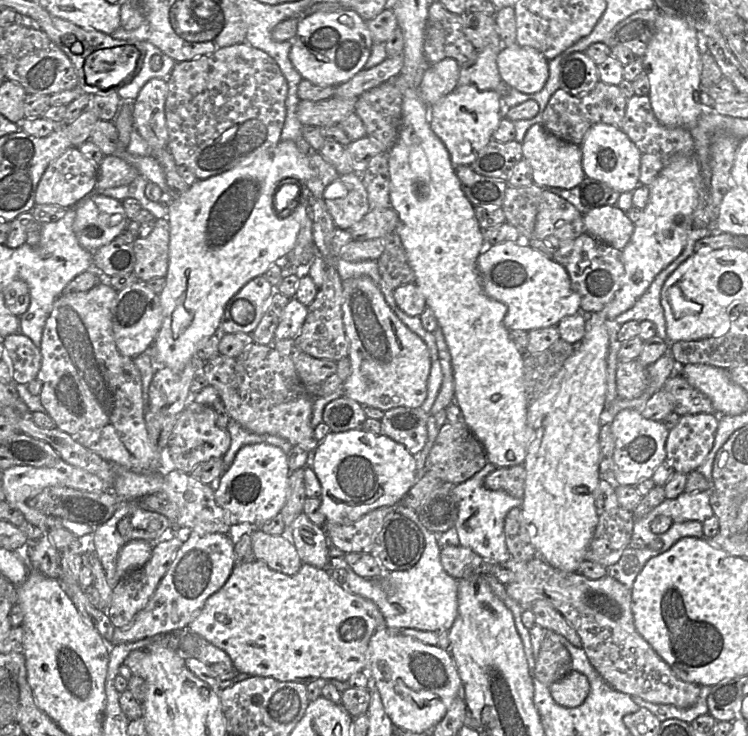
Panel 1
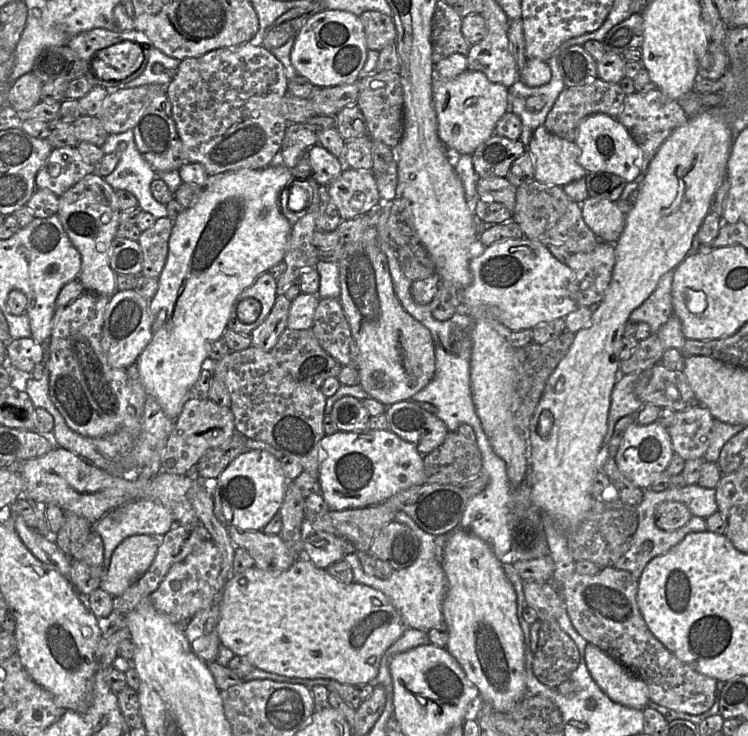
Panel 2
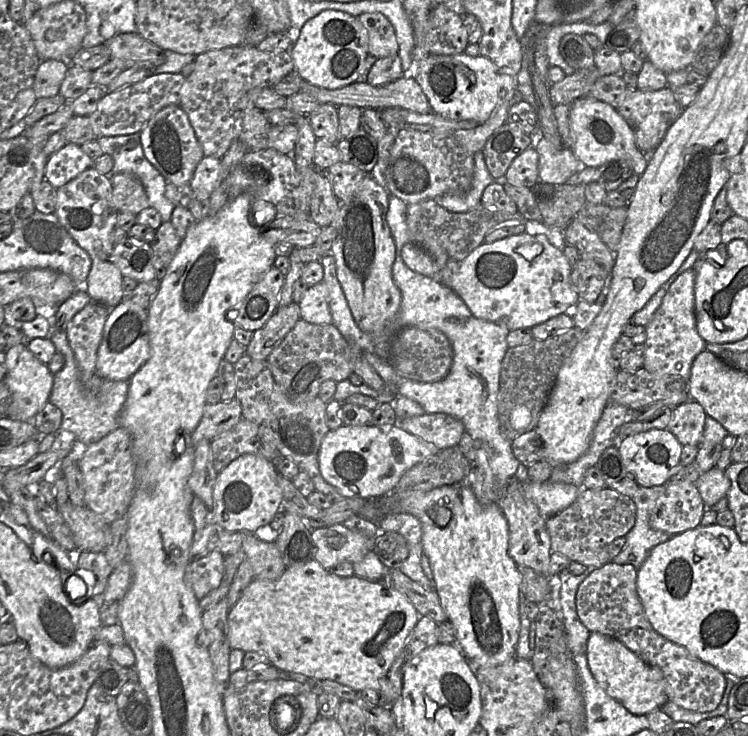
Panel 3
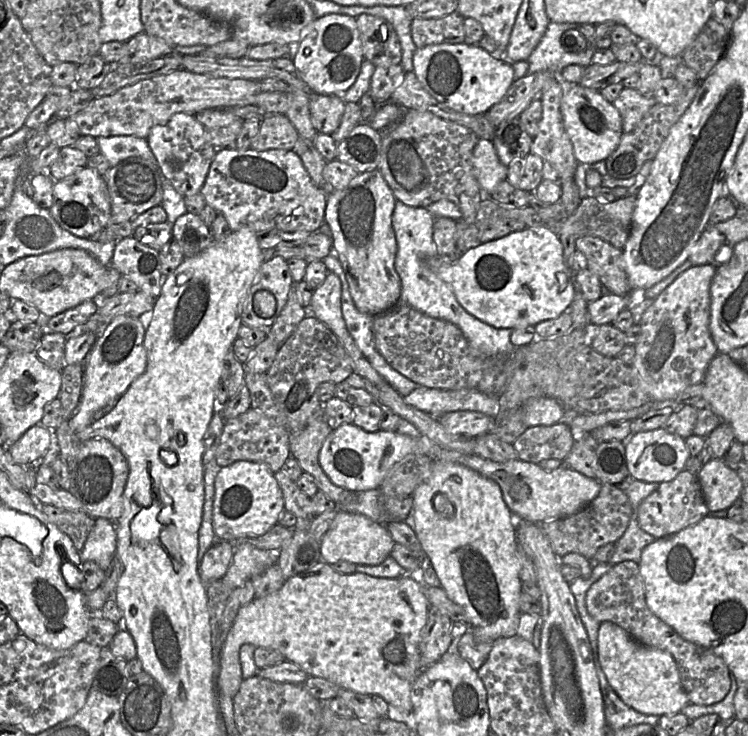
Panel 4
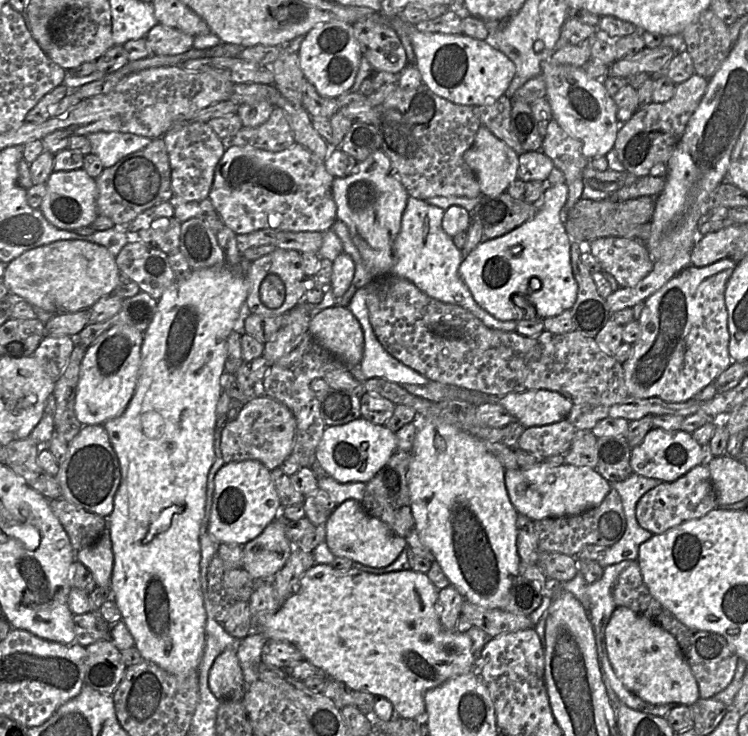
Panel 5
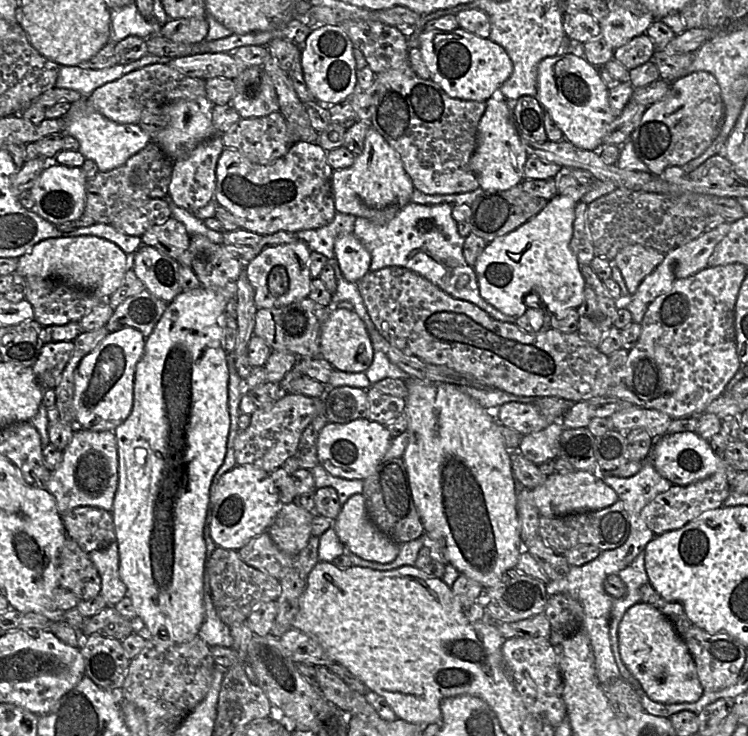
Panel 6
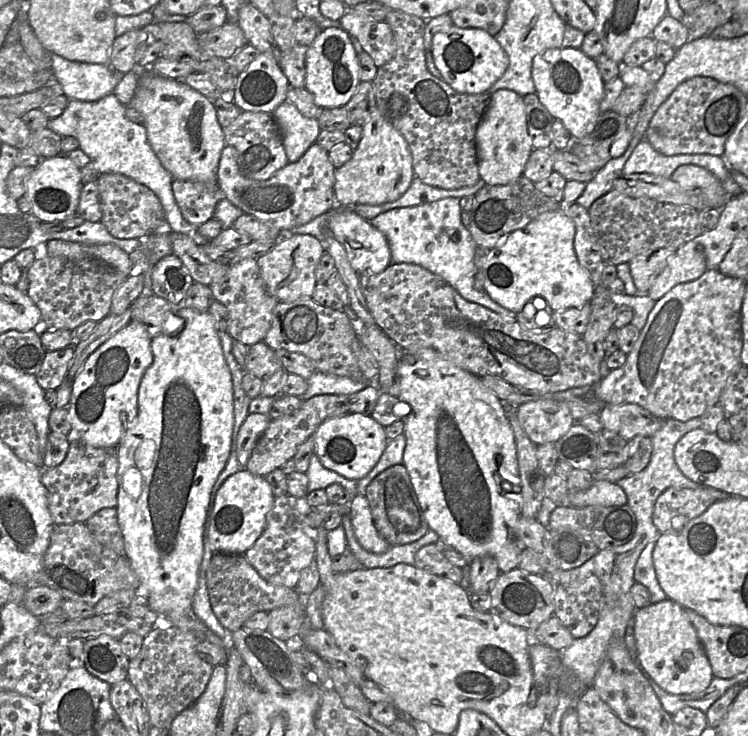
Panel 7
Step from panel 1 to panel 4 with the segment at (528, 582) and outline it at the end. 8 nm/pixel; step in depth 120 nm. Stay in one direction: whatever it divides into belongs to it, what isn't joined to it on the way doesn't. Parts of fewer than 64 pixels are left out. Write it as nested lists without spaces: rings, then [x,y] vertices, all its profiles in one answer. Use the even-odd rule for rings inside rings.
[[[624,561],[611,566],[608,572],[590,586],[585,601],[588,613],[598,622],[612,622],[640,644],[671,654],[679,671],[682,688],[691,704],[712,705],[720,702],[729,692],[731,673],[722,658],[710,649],[683,639],[648,608],[637,563]]]

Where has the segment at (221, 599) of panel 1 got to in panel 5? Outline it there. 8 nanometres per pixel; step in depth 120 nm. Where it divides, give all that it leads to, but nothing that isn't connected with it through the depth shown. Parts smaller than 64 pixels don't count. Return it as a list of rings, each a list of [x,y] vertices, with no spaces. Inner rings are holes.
[[[315,564],[300,579],[296,592],[280,606],[276,613],[266,618],[256,618],[256,630],[252,632],[261,632],[268,640],[292,643],[301,652],[304,660],[322,669],[328,679],[340,681],[352,690],[368,692],[375,697],[383,697],[392,704],[397,716],[405,719],[415,719],[425,713],[424,695],[428,690],[443,684],[450,678],[473,672],[476,664],[476,659],[472,653],[472,641],[468,634],[457,632],[454,629],[445,630],[442,627],[435,609],[438,591],[427,574],[410,569],[375,575],[353,567],[349,570],[337,570],[330,564]],[[226,648],[215,660],[209,673],[209,687],[221,701],[242,700],[246,691],[237,649]]]

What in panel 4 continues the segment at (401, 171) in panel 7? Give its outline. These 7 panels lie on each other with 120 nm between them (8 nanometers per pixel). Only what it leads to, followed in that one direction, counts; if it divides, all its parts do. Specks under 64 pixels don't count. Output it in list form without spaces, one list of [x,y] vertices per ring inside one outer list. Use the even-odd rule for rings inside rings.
[[[375,169],[375,170],[371,170],[371,171],[367,171],[363,173],[358,173],[358,175],[348,184],[346,188],[341,189],[341,190],[328,191],[328,196],[327,196],[327,205],[325,209],[325,221],[331,229],[332,251],[338,258],[341,264],[341,267],[343,271],[345,272],[346,279],[349,285],[350,294],[354,301],[355,306],[360,312],[371,315],[373,317],[380,315],[388,311],[392,307],[394,307],[400,300],[400,296],[401,296],[401,281],[395,269],[397,242],[396,242],[395,232],[392,226],[392,214],[395,208],[396,201],[397,200],[391,188],[389,187],[389,185],[383,178],[379,169]]]

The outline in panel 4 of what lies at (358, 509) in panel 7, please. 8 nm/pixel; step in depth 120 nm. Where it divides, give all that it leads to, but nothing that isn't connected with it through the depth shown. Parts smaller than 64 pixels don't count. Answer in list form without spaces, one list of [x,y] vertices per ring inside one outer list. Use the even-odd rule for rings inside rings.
[[[338,510],[329,530],[320,541],[321,559],[327,564],[347,561],[362,565],[379,565],[390,556],[395,541],[384,524],[363,514]]]

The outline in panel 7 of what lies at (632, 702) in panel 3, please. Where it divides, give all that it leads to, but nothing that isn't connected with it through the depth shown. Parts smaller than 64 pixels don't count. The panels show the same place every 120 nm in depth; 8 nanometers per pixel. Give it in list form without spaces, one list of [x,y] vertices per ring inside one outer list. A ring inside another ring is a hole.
[[[666,599],[637,609],[633,615],[637,663],[644,674],[670,694],[692,694],[705,690],[713,677],[709,660],[686,609]]]

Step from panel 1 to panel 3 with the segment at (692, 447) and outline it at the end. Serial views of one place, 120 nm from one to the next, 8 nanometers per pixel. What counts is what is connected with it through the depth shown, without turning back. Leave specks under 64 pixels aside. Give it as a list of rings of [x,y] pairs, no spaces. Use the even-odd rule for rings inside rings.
[[[687,401],[673,409],[667,425],[669,430],[684,445],[700,446],[706,419],[703,407],[696,401]]]

